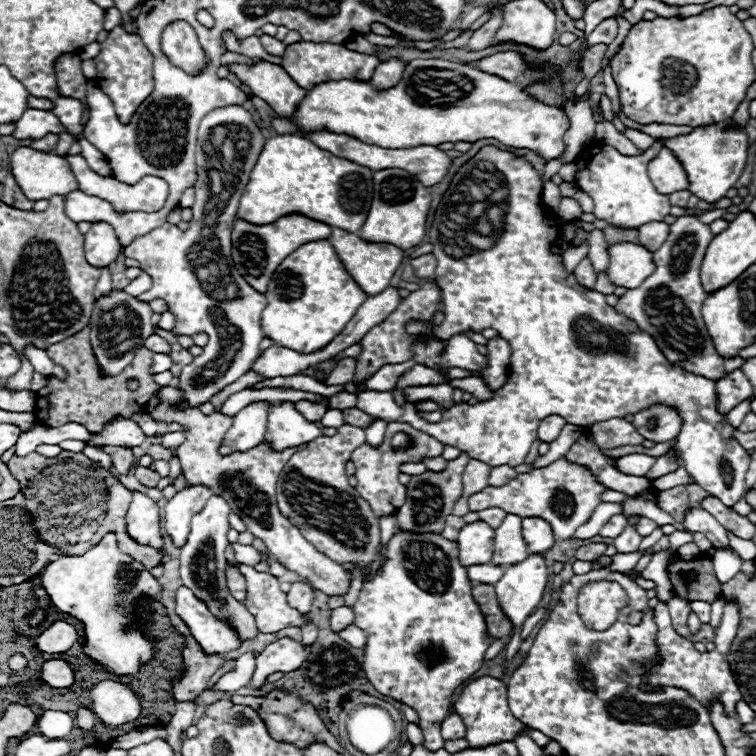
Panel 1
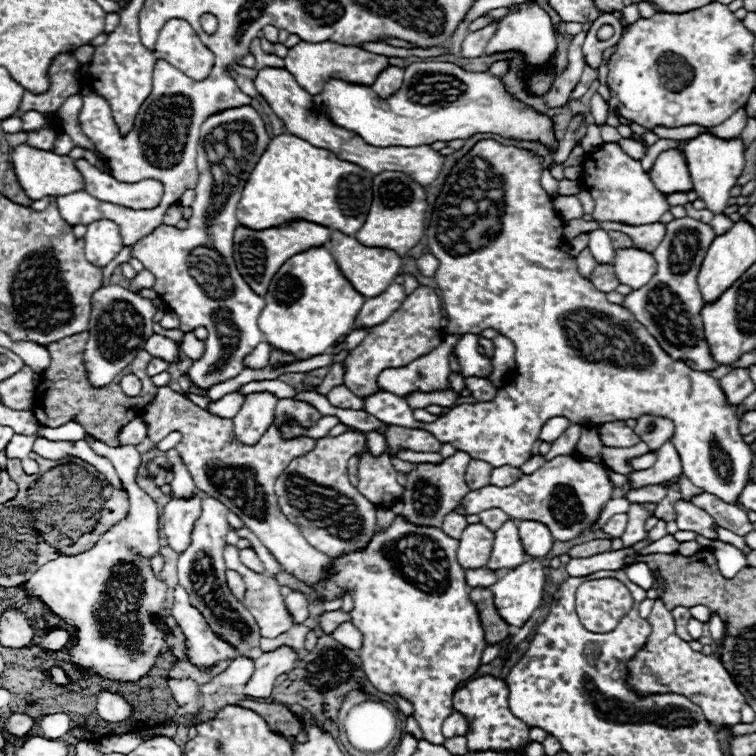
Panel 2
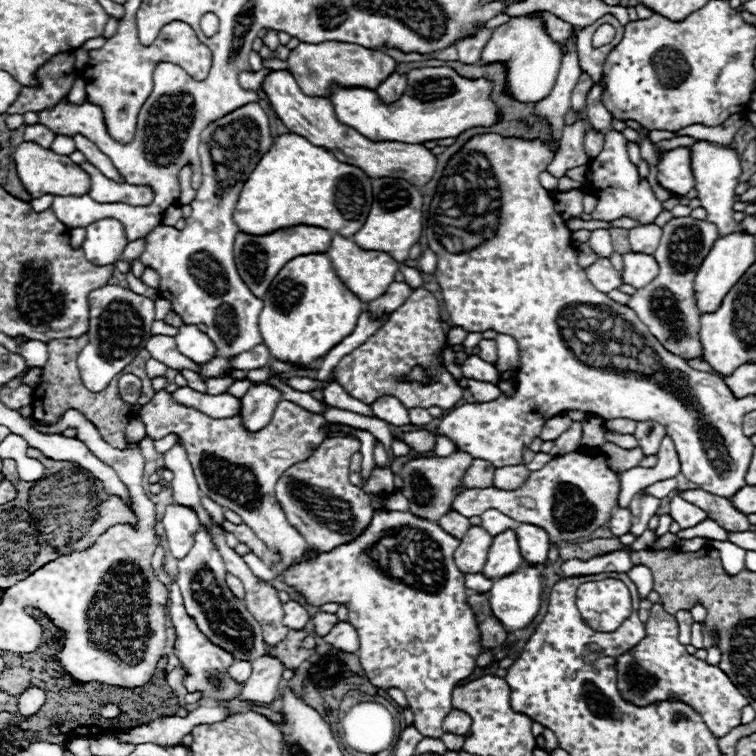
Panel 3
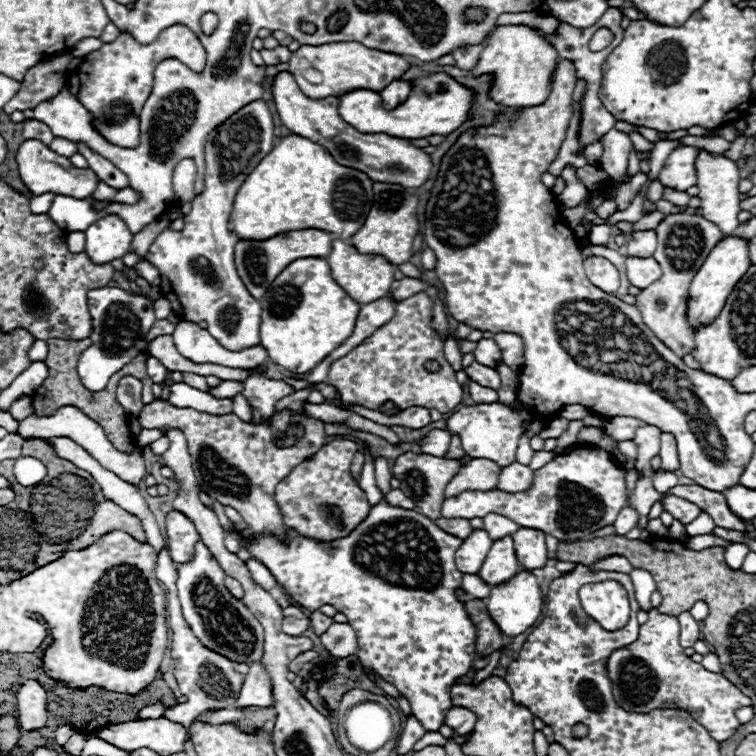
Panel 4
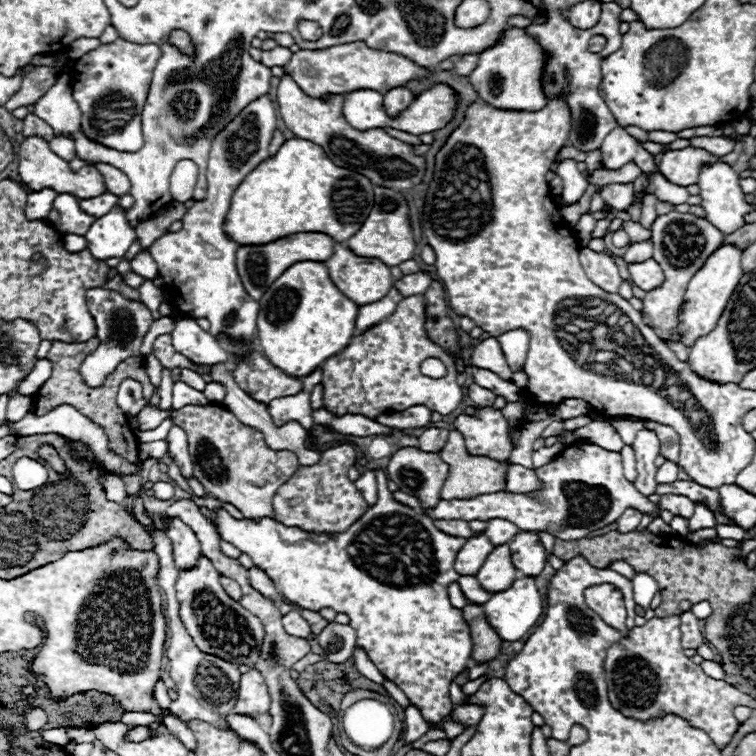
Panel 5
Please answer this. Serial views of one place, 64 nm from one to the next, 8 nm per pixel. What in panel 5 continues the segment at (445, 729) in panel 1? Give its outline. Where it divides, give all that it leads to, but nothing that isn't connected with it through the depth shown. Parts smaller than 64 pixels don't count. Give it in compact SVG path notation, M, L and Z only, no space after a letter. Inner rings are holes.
M460 704L460 706L454 708L452 718L458 720L458 722L462 722L462 724L466 724L466 726L474 726L474 724L480 722L482 714L484 714L482 706L476 706L476 704Z

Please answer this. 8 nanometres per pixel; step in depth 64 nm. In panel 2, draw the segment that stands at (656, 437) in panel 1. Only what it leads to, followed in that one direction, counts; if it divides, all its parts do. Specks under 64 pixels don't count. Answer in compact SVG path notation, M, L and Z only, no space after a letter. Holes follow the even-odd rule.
M642 416L636 420L636 428L634 432L640 436L642 442L648 444L650 452L656 452L662 442L672 438L672 422L664 420L664 418L654 418L654 416Z

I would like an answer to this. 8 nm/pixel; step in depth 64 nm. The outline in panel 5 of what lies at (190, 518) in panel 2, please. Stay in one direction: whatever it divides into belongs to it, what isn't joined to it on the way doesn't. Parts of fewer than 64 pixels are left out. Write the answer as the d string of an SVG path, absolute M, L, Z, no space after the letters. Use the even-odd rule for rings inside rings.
M172 518L172 526L168 528L168 538L172 540L172 552L176 558L176 566L180 570L190 570L198 566L200 560L200 544L196 534L178 518Z

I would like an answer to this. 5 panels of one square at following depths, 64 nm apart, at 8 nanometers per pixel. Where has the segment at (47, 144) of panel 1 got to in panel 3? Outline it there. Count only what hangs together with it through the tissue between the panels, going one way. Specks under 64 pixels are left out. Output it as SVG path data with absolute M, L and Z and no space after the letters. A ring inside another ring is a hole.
M34 124L34 126L26 126L26 132L24 132L24 140L32 140L32 142L38 142L40 146L44 148L50 148L52 140L56 138L56 134L52 134L46 126L42 124Z

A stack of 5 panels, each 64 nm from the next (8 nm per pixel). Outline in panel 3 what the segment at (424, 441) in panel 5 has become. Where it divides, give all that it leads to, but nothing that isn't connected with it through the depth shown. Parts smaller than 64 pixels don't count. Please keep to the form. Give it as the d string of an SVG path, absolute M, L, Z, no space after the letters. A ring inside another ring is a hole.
M436 434L434 438L436 438L436 446L434 446L432 452L434 452L436 456L450 456L450 454L456 450L456 446L452 444L452 440L448 440L448 436Z

